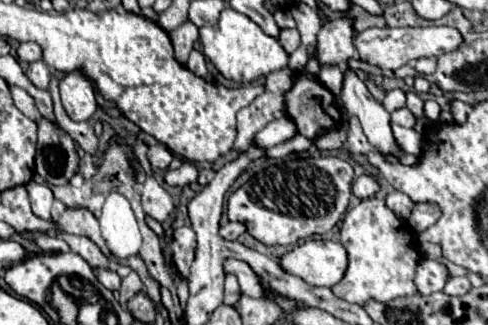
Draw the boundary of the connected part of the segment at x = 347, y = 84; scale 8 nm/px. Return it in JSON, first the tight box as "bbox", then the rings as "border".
{"bbox":[339,69,415,165],"border":[[[347,69],[343,79],[343,89],[339,99],[343,101],[345,111],[351,111],[351,115],[357,115],[361,121],[361,127],[369,139],[369,143],[381,151],[381,153],[393,153],[399,157],[403,165],[415,165],[415,155],[403,155],[393,139],[391,125],[389,125],[389,113],[371,97],[365,83],[357,79],[357,75]]]}

